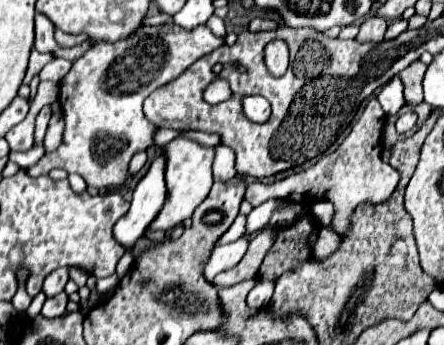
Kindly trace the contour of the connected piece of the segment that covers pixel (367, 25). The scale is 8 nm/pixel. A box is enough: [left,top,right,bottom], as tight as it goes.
[355,17,389,43]

